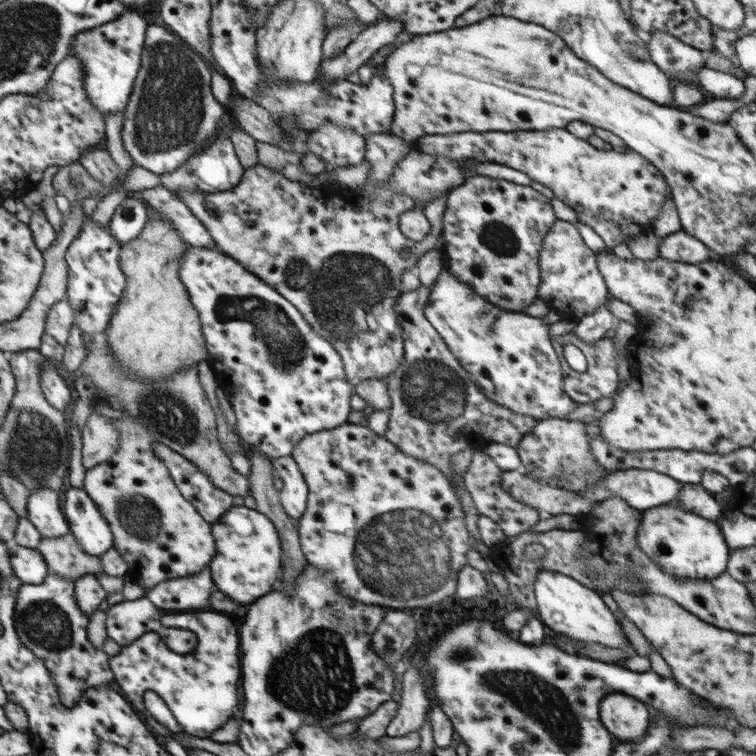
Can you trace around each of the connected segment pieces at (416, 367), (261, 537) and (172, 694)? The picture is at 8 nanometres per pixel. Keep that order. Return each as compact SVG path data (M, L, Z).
M420 284L420 287L416 287L416 289L400 293L394 305L398 324L403 330L404 362L387 379L387 391L391 398L391 404L388 410L389 424L383 437L396 445L407 456L412 456L416 460L438 468L450 480L450 485L458 496L456 480L448 470L448 459L451 455L464 451L468 446L480 448L488 442L517 447L522 437L531 432L538 422L528 416L515 414L515 412L492 403L470 380L470 374L458 362L457 357L450 352L444 339L425 316L424 307L430 298L430 291L431 289L426 285Z
M232 505L212 525L212 534L217 554L208 570L211 571L215 589L236 602L242 602L242 606L249 606L274 589L282 573L283 553L278 532L265 514L245 505Z
M174 612L162 616L161 623L162 626L168 626L168 628L183 628L194 632L198 638L198 644L192 651L179 654L172 651L158 633L148 632L142 635L136 642L122 647L118 654L110 657L120 690L130 697L134 708L146 716L149 716L149 713L144 706L143 696L146 691L155 692L162 700L165 700L176 721L182 725L182 731L186 731L188 735L198 736L198 738L210 737L214 730L218 730L232 714L236 713L240 704L238 682L240 682L242 672L240 672L241 638L238 638L238 630L230 618L214 614L214 612L194 612L194 614Z

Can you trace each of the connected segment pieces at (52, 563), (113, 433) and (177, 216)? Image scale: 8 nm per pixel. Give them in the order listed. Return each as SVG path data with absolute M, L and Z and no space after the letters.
M71 533L56 539L42 538L36 549L47 561L48 574L66 576L66 580L75 581L82 574L104 573L100 556L86 554Z
M93 413L82 430L82 465L86 470L107 462L118 447L119 435L111 420Z
M162 185L157 188L142 190L137 197L146 202L151 214L160 214L170 220L188 245L217 248L216 241L209 229L194 216L192 209Z

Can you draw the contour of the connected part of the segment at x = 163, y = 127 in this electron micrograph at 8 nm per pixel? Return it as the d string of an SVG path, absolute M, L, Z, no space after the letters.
M150 26L141 56L140 74L133 84L134 100L130 100L128 108L125 108L121 130L122 146L132 156L134 165L160 175L171 173L193 155L204 150L212 136L216 136L226 110L220 101L216 102L213 92L210 92L208 64L192 50L190 44L184 42L183 38L178 38L162 26Z

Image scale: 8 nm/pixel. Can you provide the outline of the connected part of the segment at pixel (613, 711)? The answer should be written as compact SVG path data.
M622 692L610 693L600 701L601 723L623 742L638 740L646 734L653 711L642 703Z

